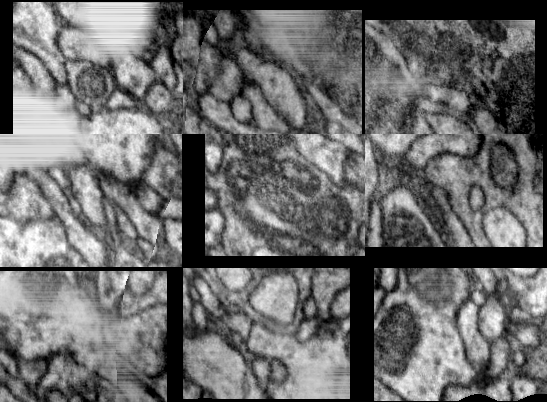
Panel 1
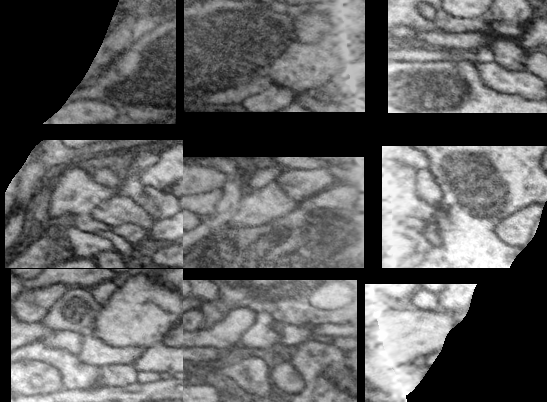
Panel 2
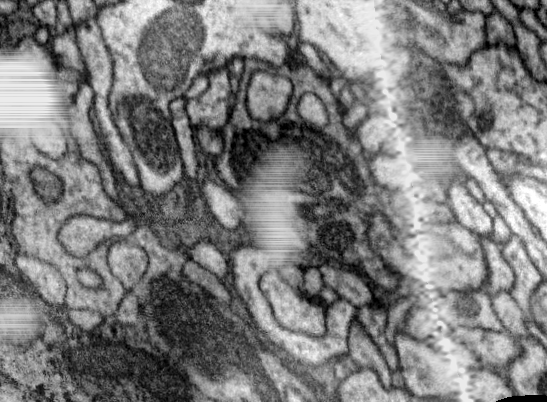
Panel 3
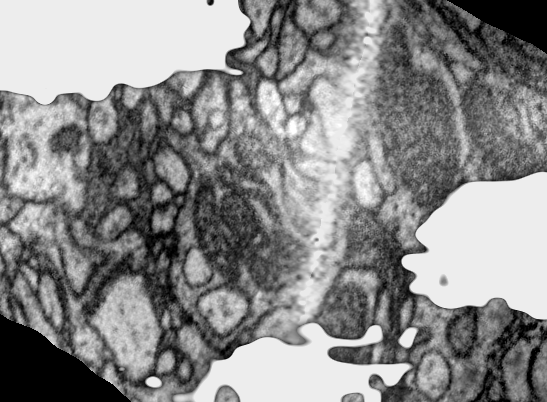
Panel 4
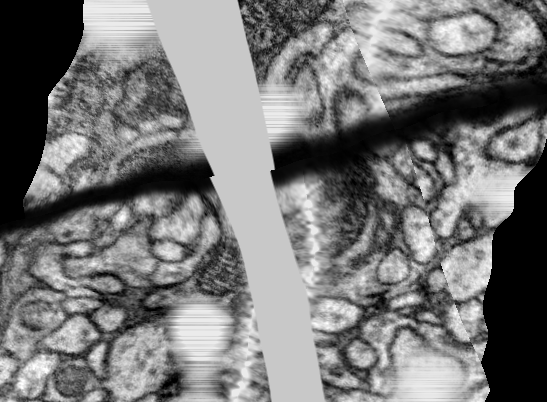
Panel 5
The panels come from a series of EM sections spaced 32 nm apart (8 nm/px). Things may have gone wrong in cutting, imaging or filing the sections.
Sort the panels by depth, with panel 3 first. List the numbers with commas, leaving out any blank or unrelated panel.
3, 4, 2, 1, 5

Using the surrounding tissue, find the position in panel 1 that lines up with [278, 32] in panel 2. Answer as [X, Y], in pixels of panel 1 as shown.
[402, 125]

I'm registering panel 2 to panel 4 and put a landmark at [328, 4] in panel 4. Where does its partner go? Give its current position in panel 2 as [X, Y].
[70, 177]

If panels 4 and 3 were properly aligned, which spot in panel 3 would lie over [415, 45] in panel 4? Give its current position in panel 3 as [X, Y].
[253, 397]

